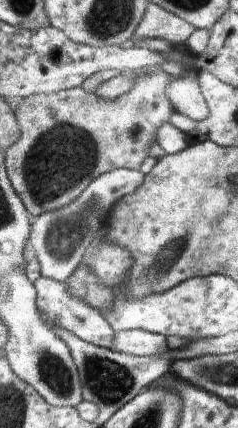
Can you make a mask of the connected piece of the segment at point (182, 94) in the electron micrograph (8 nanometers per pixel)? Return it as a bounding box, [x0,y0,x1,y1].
[166,67,210,121]

